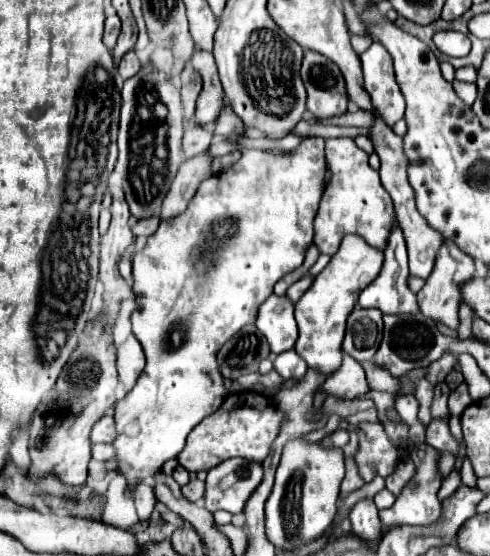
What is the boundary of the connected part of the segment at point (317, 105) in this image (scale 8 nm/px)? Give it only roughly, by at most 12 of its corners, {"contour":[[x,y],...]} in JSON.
{"contour":[[305,50],[301,78],[307,110],[329,118],[347,112],[337,64]]}

